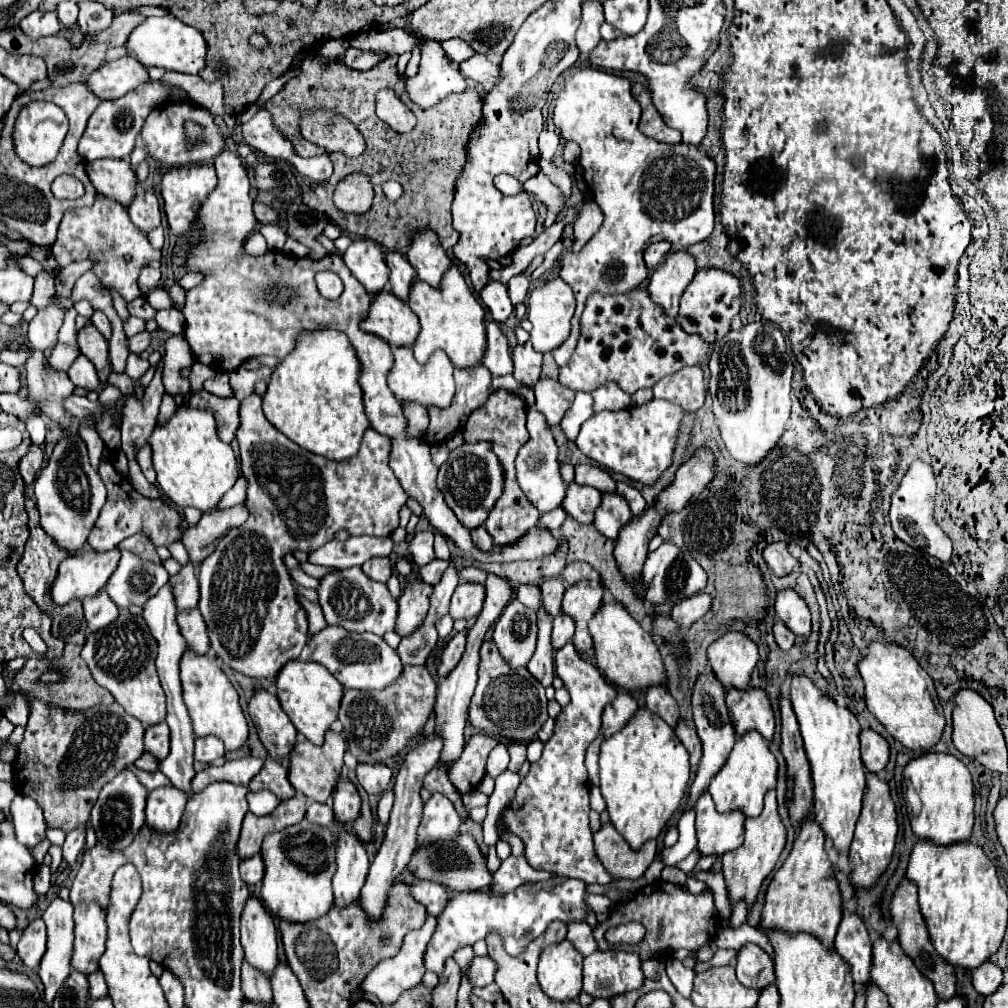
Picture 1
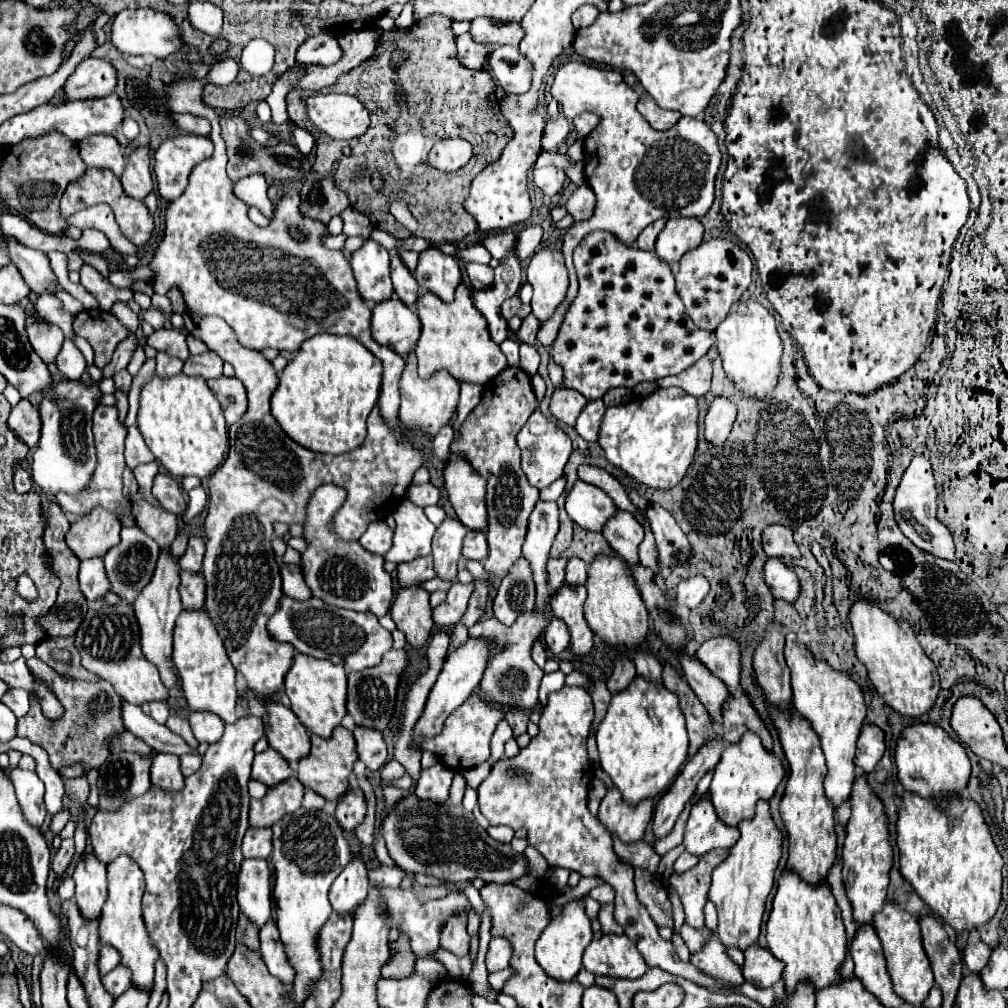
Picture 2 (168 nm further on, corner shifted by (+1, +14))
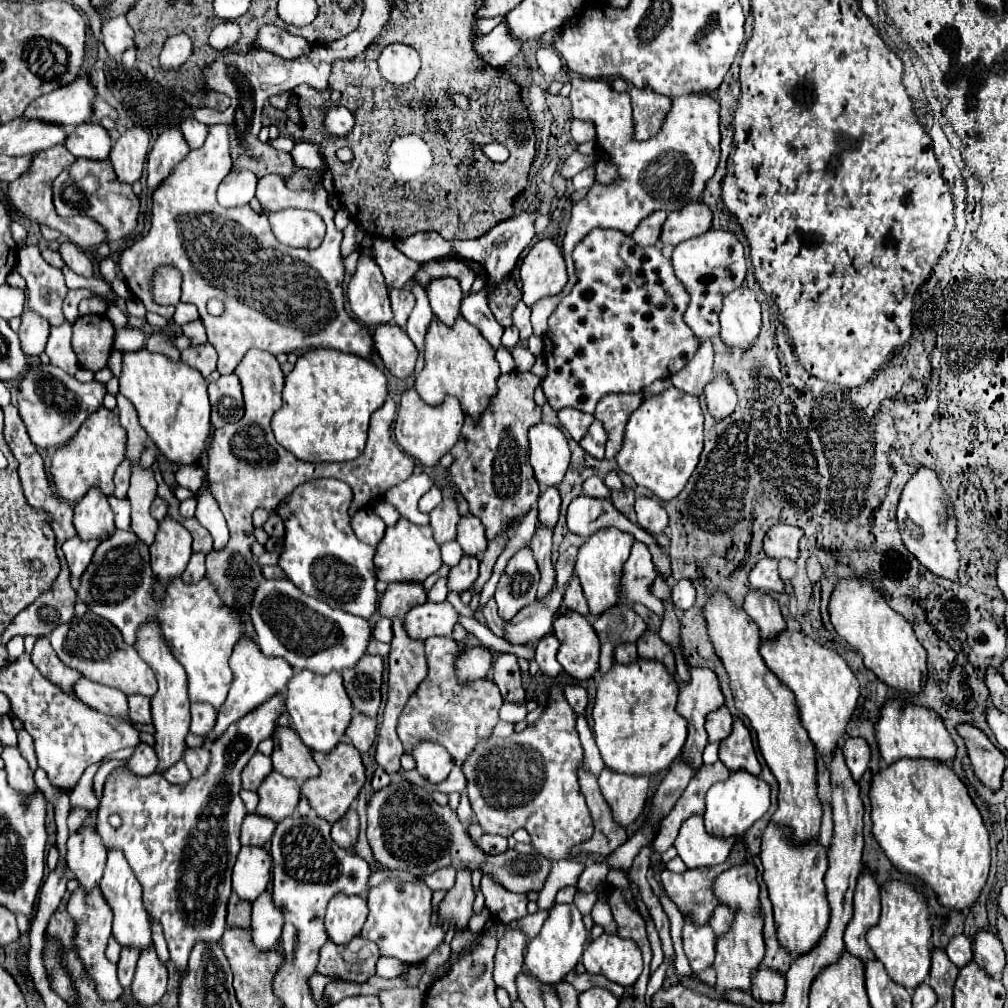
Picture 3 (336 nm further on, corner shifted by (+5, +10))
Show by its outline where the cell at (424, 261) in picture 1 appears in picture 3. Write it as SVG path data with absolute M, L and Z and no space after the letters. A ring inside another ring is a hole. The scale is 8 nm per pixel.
M452 277L434 279L428 287L428 299L430 299L430 305L432 305L434 317L448 327L452 327L454 321L462 315L460 313L462 297L464 295L460 291L460 285Z

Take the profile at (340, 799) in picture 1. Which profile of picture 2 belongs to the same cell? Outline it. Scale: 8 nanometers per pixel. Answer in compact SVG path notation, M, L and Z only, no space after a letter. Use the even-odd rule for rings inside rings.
M350 787L340 799L338 799L338 807L336 807L336 819L338 823L352 831L356 829L362 819L366 815L366 801L364 801L364 793L360 787Z

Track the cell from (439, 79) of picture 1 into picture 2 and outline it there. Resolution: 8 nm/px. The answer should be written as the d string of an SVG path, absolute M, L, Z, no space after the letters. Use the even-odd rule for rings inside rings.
M468 33L460 35L456 39L456 49L458 49L458 57L462 65L468 65L468 69L482 69L490 49L488 45L478 45L472 41L472 37Z

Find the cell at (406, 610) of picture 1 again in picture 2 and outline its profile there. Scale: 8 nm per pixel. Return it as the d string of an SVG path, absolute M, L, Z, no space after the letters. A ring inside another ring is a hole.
M404 587L398 591L390 615L400 631L406 633L406 639L414 647L422 647L432 631L432 607L428 601L430 593L422 587Z

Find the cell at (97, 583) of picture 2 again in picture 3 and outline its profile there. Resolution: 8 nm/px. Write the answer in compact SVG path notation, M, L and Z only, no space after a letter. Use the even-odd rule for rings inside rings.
M74 535L72 539L68 539L62 545L62 551L64 551L64 557L68 561L70 579L72 579L72 585L74 587L78 587L80 575L84 573L84 569L92 561L92 555L94 555L94 549L98 547L98 543L100 541L80 541L80 537Z

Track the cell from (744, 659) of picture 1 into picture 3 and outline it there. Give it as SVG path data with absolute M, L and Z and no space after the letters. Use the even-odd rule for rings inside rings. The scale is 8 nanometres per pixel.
M690 667L690 685L680 685L678 713L688 721L688 739L682 753L688 753L688 761L702 767L702 751L708 743L708 733L704 729L706 715L724 705L724 697L716 675L710 669Z

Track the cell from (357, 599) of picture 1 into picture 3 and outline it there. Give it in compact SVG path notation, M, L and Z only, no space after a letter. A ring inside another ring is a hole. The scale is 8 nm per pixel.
M316 479L296 487L276 509L276 513L284 521L284 543L278 565L282 567L286 579L290 579L302 593L316 597L320 601L328 601L328 605L344 609L350 615L358 615L370 619L378 605L376 585L376 569L374 569L374 547L362 543L350 525L348 509L352 505L352 491L340 479Z

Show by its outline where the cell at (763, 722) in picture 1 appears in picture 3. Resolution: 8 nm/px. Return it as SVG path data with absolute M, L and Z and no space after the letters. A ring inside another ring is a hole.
M740 719L734 721L732 733L720 743L720 761L730 771L748 771L752 775L760 775L760 763L754 753L750 731L744 727Z

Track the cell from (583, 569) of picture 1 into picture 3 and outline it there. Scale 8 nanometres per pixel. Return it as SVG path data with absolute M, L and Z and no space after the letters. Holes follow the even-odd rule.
M574 577L574 579L568 583L566 593L564 593L564 605L566 605L566 609L576 611L576 613L580 613L580 615L584 615L584 617L590 615L590 613L588 613L588 603L584 601L584 593L582 593L582 589L580 589L578 577Z

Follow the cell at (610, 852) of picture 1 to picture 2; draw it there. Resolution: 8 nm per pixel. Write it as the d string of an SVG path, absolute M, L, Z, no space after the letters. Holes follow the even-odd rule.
M618 789L606 793L598 809L598 821L610 831L610 835L620 837L624 843L636 843L644 837L646 827L652 819L654 801L646 799L638 807L630 807L622 801Z

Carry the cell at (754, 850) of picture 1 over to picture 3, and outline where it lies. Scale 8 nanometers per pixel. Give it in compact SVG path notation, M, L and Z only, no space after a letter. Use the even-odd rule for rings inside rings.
M738 865L734 869L728 869L726 873L720 873L714 881L714 893L720 903L726 903L734 909L738 909L736 919L732 923L732 929L718 939L716 943L716 993L720 999L726 999L728 989L740 989L750 991L750 975L752 971L760 969L760 963L766 953L766 945L762 939L762 917L758 915L758 881L756 881L756 867L754 865Z

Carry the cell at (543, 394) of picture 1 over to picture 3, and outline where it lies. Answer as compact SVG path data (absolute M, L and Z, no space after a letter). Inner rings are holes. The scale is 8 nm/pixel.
M562 409L558 413L558 419L564 425L564 429L572 435L572 439L580 441L584 437L584 433L588 431L588 425L594 421L594 415L586 415L576 409Z

